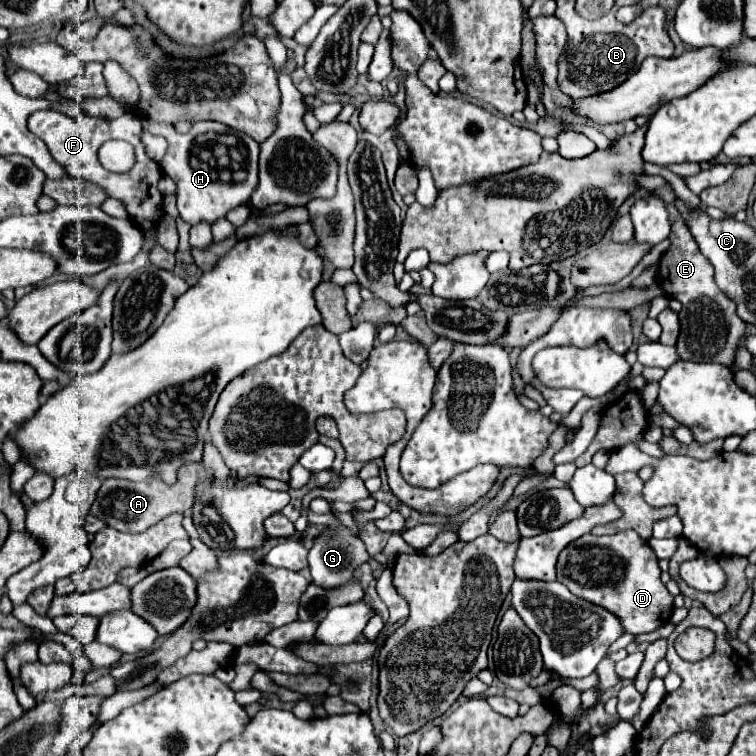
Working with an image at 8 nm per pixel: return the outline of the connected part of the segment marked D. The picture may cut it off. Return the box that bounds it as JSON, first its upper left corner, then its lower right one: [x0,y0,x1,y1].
[557,529,673,635]

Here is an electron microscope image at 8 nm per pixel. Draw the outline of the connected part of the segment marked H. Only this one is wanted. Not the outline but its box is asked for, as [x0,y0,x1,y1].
[140,118,259,225]

